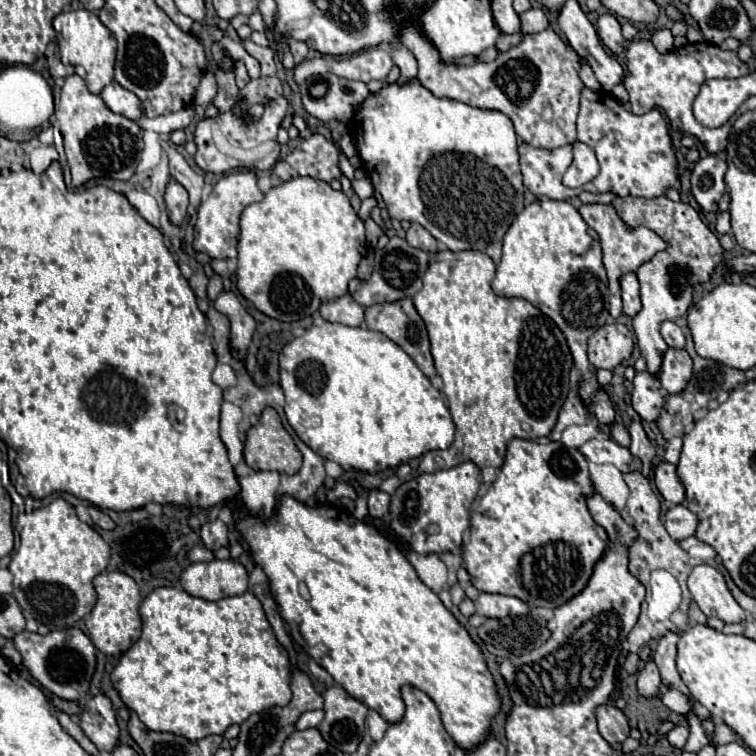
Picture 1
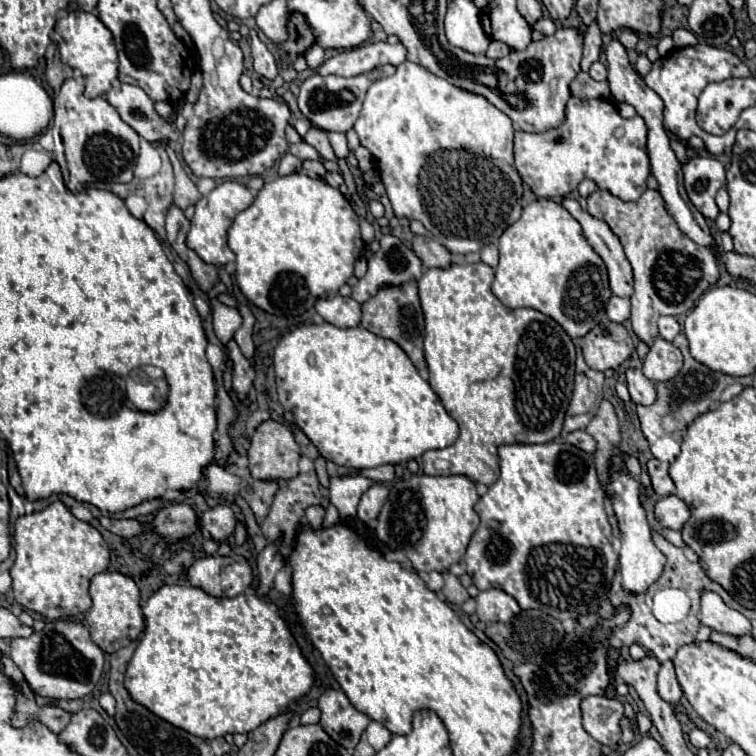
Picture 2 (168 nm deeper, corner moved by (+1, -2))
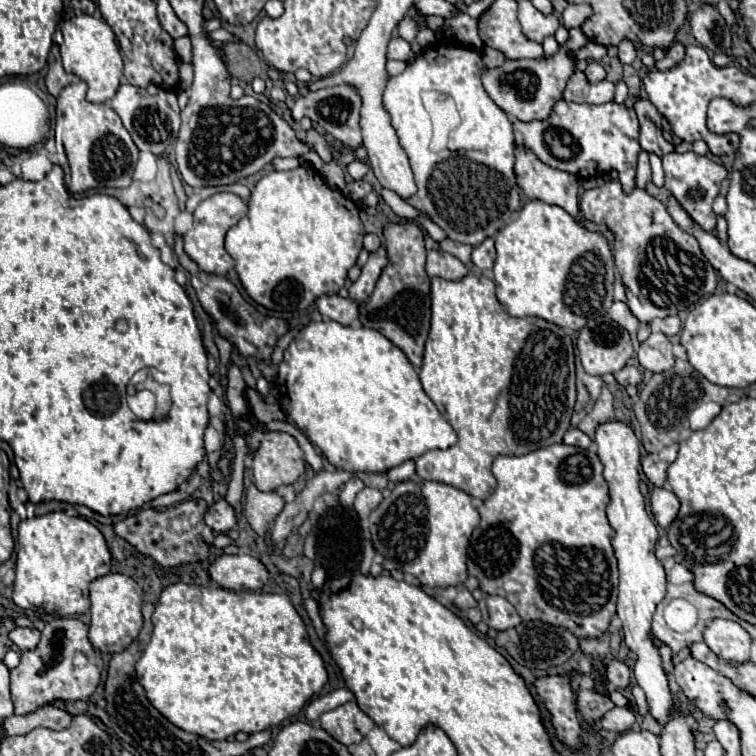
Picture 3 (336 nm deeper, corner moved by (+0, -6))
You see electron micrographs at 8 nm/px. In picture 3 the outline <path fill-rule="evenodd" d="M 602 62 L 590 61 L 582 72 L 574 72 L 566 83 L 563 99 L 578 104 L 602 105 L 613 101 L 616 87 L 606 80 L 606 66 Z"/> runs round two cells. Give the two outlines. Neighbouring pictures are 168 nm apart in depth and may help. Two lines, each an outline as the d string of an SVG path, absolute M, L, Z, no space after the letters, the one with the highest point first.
M590 61L588 62L588 67L584 70L583 74L586 76L588 82L591 82L591 84L600 82L607 77L606 66L602 68L600 65L603 65L602 62Z
M574 72L566 83L563 99L578 104L602 105L613 101L616 87L609 80L591 84L582 72Z

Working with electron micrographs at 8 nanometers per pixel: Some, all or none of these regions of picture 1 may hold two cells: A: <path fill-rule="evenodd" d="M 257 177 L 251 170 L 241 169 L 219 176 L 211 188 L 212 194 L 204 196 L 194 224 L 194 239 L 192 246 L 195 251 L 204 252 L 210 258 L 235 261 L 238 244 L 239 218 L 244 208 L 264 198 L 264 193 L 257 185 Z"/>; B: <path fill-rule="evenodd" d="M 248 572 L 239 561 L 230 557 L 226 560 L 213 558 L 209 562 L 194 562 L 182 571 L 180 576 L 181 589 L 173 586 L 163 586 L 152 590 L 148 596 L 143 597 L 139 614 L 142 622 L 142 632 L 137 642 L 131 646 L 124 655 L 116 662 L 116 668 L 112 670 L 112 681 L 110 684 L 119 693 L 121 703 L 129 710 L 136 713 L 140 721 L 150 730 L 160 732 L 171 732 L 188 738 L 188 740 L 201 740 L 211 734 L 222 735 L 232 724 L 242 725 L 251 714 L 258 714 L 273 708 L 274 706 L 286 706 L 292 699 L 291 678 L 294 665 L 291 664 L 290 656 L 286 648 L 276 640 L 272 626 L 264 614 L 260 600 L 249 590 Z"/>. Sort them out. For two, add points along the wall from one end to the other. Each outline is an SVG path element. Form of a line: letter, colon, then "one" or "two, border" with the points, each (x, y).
A: one
B: two, border (181, 588), (192, 595), (211, 600), (217, 600), (229, 595), (237, 595), (249, 590)

